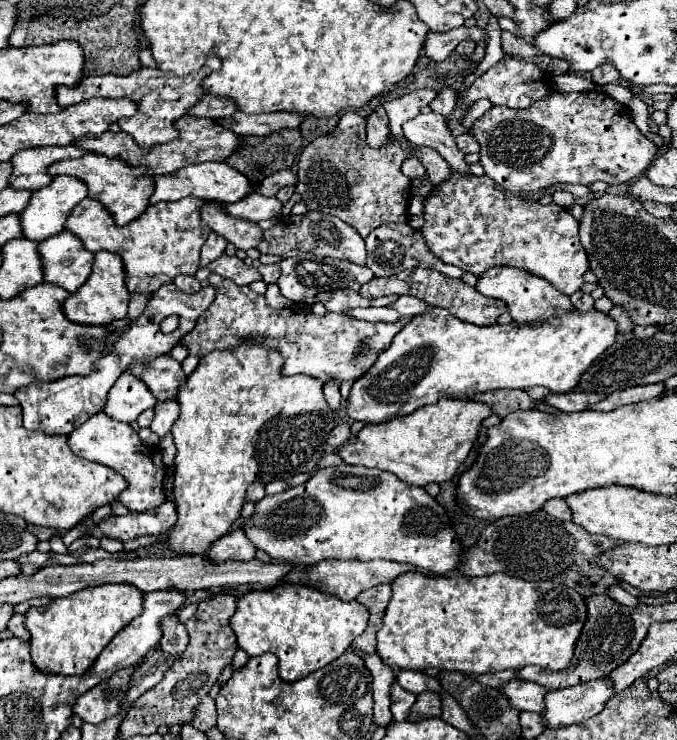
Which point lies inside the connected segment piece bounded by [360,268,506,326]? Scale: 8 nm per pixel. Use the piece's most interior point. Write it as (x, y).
(465, 302)

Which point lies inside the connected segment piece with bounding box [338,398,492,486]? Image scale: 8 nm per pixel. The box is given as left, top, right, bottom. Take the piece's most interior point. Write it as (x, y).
(428, 446)

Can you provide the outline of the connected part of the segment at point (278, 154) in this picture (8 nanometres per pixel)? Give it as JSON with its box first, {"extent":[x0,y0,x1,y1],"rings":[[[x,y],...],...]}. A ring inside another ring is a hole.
{"extent":[224,128,302,186],"rings":[[[284,128],[284,130],[274,132],[270,136],[242,136],[240,144],[232,152],[232,156],[228,156],[228,160],[224,160],[224,162],[228,166],[236,168],[240,174],[244,174],[254,186],[258,186],[264,180],[264,176],[292,168],[300,146],[302,146],[300,128]]]}

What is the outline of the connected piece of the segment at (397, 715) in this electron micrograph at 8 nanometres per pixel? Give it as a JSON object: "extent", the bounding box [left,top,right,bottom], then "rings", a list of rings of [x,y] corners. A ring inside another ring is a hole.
{"extent":[390,682,416,722],"rings":[[[398,682],[392,684],[392,706],[390,706],[390,710],[392,710],[396,722],[406,720],[406,716],[408,716],[414,702],[416,702],[416,694],[400,688]]]}

